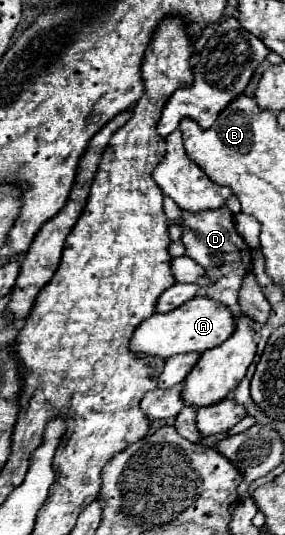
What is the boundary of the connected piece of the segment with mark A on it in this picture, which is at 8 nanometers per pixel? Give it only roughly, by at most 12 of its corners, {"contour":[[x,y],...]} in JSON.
{"contour":[[197,295],[151,315],[131,337],[137,357],[203,353],[231,337],[225,305]]}

